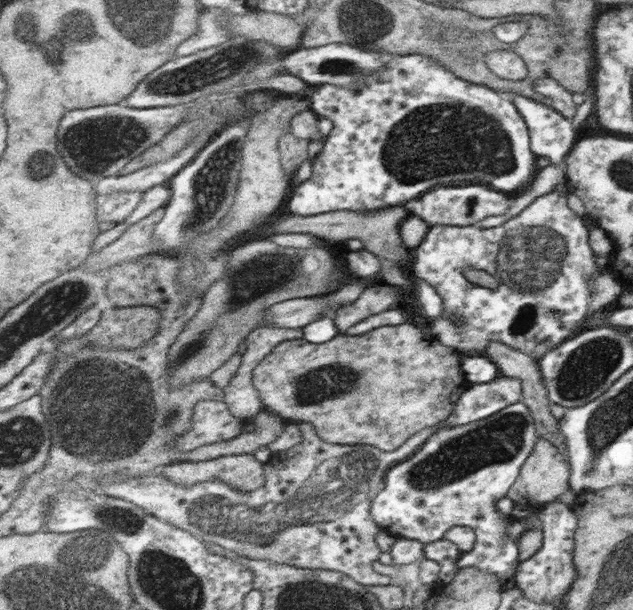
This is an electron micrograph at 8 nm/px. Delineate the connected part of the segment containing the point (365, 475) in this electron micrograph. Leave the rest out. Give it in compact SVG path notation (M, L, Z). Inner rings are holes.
M500 375L488 383L470 384L455 402L451 414L443 422L439 422L438 427L430 427L428 431L424 431L420 435L412 435L412 439L408 439L408 443L404 442L402 446L398 446L392 451L380 451L379 448L370 445L328 443L318 434L315 424L294 422L299 424L303 442L295 445L289 451L271 456L271 461L265 464L267 482L259 490L246 492L246 495L252 497L252 501L238 505L230 499L208 495L206 499L202 499L200 503L194 503L190 507L192 527L189 531L204 542L217 543L250 559L270 560L309 570L341 571L351 576L356 583L364 586L388 585L389 576L377 573L370 566L382 552L374 540L375 534L380 530L380 525L371 518L371 501L383 489L387 471L397 463L408 459L440 428L453 428L483 420L489 415L498 413L506 406L520 402L521 398L521 383L518 379ZM220 521L228 527L238 525L238 529L222 529L222 533L220 533L220 529L216 531L216 527L220 527Z

